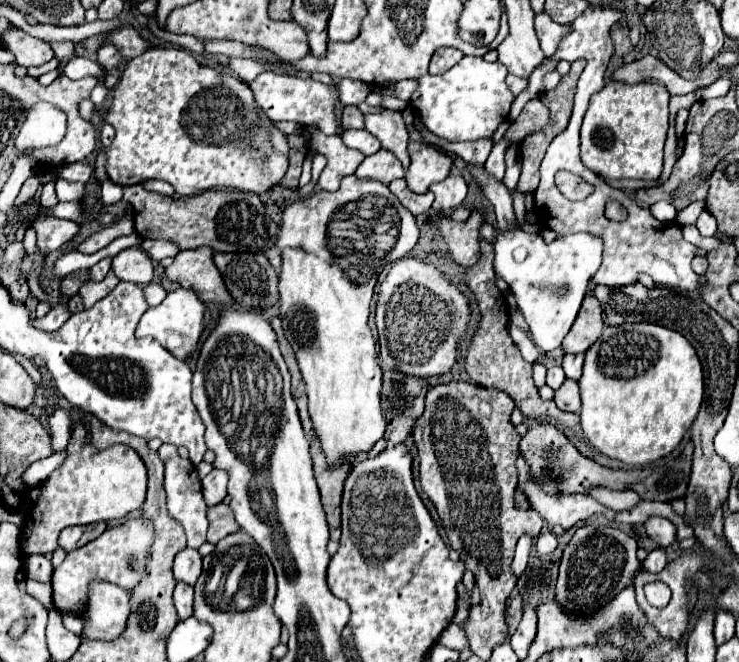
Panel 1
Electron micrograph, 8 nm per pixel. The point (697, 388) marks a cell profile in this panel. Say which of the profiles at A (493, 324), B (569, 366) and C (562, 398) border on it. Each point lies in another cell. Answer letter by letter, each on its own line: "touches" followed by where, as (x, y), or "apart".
A: touches (581, 427)
B: touches (582, 367)
C: touches (580, 396)

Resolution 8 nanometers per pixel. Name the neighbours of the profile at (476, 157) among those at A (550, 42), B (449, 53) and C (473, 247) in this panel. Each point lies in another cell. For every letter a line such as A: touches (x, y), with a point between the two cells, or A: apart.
A: apart
B: apart
C: apart

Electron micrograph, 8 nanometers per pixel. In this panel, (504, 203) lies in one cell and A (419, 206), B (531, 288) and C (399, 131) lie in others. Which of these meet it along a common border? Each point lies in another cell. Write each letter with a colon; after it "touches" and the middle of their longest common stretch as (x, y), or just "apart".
A: apart
B: touches (506, 228)
C: apart

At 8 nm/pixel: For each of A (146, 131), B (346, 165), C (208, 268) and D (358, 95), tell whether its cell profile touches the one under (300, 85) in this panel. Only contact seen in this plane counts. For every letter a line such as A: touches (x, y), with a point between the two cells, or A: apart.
A: touches (258, 105)
B: touches (307, 125)
C: apart
D: touches (338, 90)

